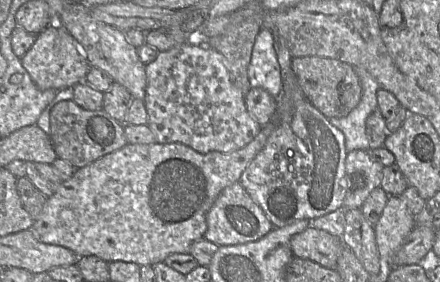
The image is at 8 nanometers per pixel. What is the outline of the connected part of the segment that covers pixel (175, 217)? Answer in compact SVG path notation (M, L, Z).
M267 28L272 33L273 46L278 63L282 67L282 88L276 99L276 112L272 124L263 127L248 145L238 150L222 153L211 151L199 153L185 144L151 143L130 144L106 154L92 163L76 168L72 177L62 181L56 192L46 199L39 217L33 221L31 230L38 240L72 250L78 257L95 255L106 262L124 261L142 265L163 262L172 253L189 253L191 244L207 230L207 214L219 194L229 185L240 180L249 163L263 149L269 134L276 124L289 122L295 107L305 99L292 70L292 56L285 40L276 28Z

